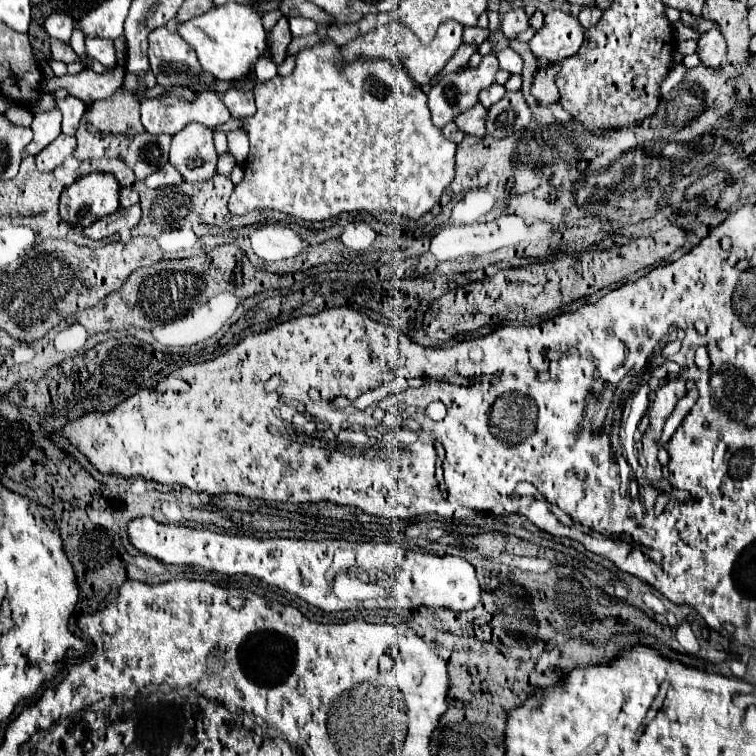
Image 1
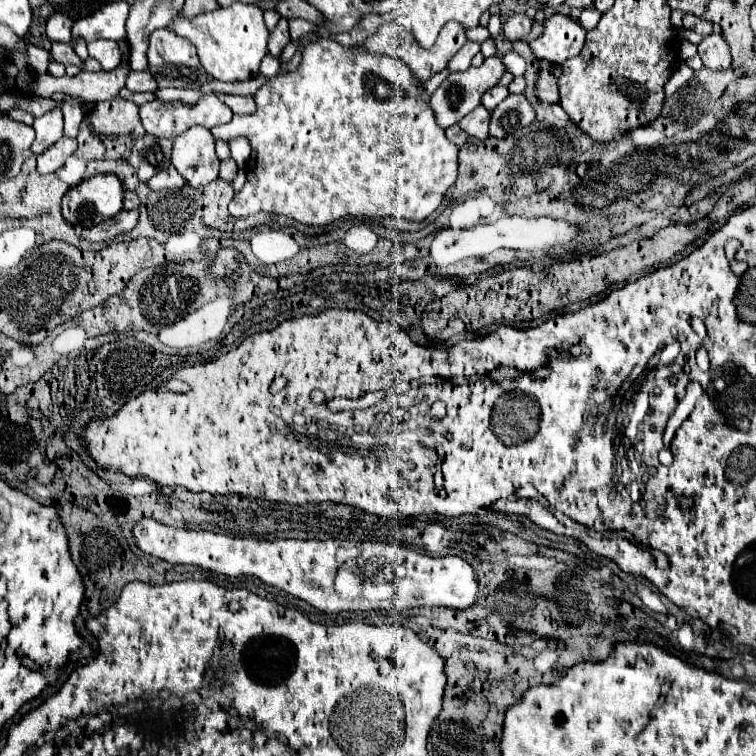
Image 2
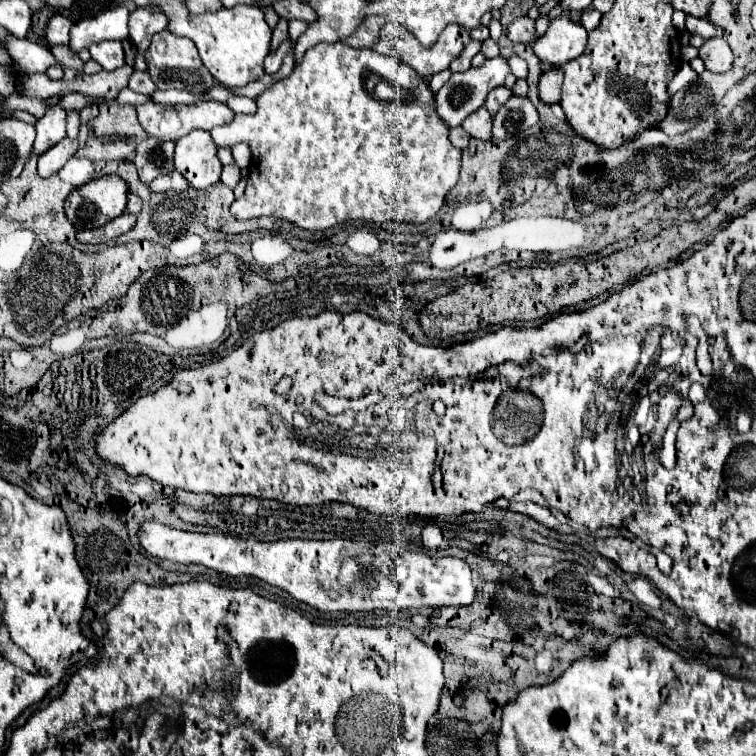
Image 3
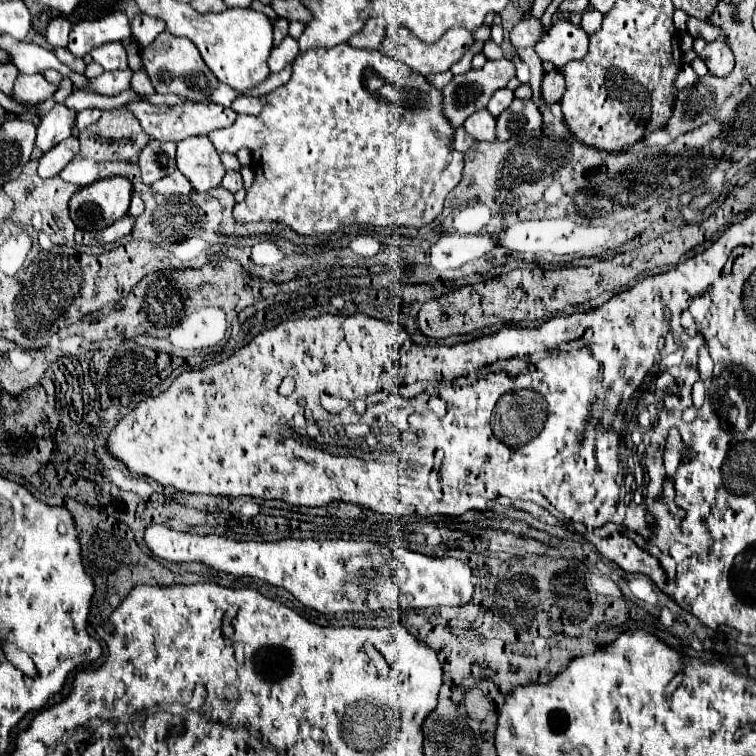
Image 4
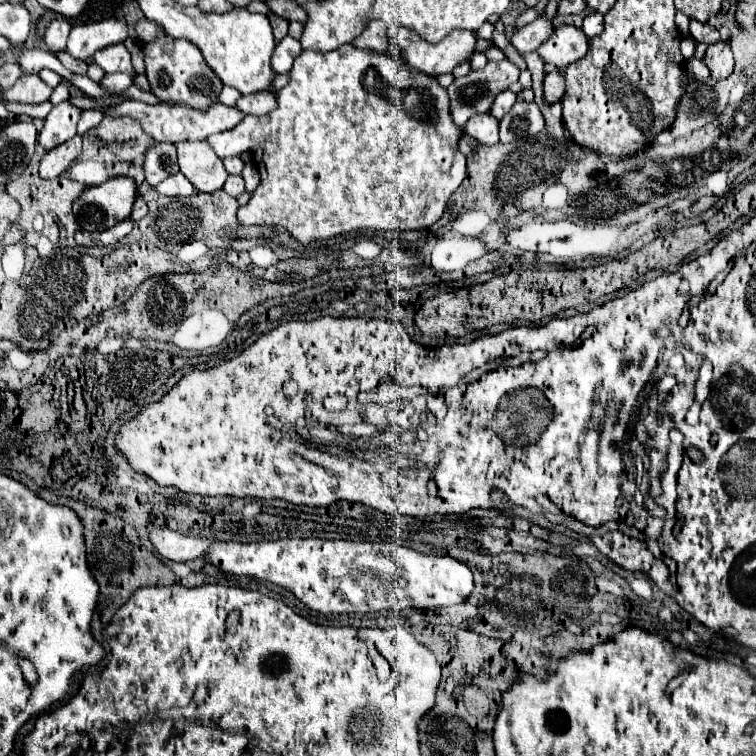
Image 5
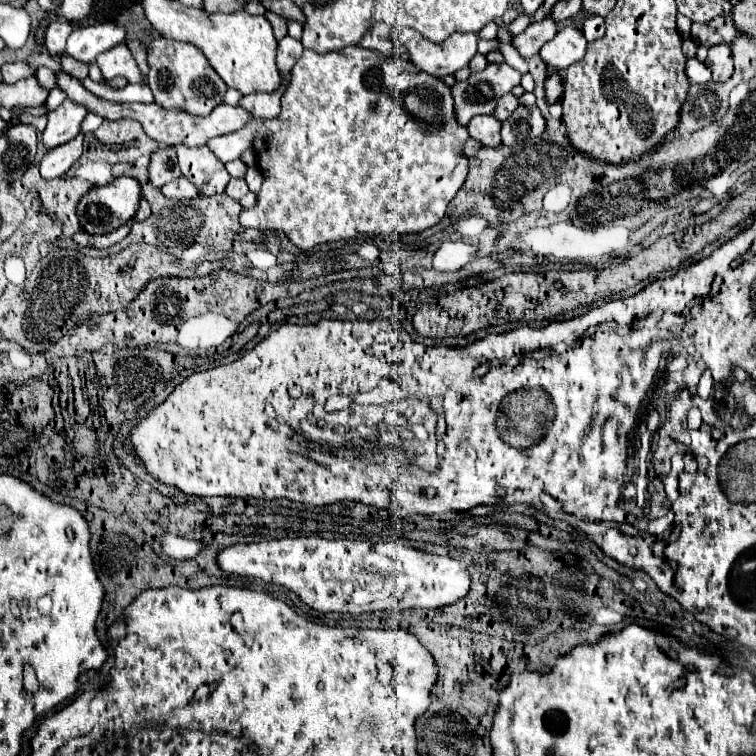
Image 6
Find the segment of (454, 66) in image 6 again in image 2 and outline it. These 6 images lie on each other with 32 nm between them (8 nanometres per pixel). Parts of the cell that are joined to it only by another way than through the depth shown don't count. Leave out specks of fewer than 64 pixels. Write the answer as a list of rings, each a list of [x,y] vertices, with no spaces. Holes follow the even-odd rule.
[[[388,22],[388,24],[382,24],[376,32],[376,36],[372,36],[366,44],[364,44],[364,50],[368,52],[374,52],[374,54],[382,54],[382,56],[390,56],[390,58],[396,58],[396,60],[402,60],[404,64],[410,66],[410,70],[416,74],[416,78],[420,82],[426,82],[428,78],[432,78],[436,72],[444,70],[448,66],[448,62],[456,56],[456,52],[468,42],[466,38],[466,30],[456,24],[456,22],[448,22],[440,34],[438,34],[438,40],[434,42],[432,48],[422,48],[418,44],[418,40],[412,36],[412,32],[408,32],[404,26],[396,24],[396,22]]]

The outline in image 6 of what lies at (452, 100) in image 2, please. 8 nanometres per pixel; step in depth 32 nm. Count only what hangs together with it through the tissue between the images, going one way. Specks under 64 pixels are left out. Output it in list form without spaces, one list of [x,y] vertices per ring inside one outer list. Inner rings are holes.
[[[506,62],[488,64],[486,70],[470,74],[466,82],[456,82],[452,86],[456,114],[460,124],[468,124],[478,114],[492,114],[496,100],[510,94],[514,86],[520,84],[522,74],[510,68]]]

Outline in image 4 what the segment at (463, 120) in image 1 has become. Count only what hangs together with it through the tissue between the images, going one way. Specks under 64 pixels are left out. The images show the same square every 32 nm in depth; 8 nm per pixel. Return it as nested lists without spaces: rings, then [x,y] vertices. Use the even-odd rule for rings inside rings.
[[[488,110],[472,114],[464,122],[464,130],[480,142],[496,142],[496,118]]]

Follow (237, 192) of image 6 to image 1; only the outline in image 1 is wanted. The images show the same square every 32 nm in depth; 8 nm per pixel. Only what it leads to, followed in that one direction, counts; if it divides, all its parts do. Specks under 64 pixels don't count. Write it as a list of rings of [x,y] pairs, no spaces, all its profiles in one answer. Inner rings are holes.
[[[226,154],[226,156],[220,156],[220,160],[218,160],[218,172],[222,174],[222,176],[228,176],[230,178],[230,174],[232,174],[232,168],[236,166],[236,160],[234,160],[234,156],[232,154]]]

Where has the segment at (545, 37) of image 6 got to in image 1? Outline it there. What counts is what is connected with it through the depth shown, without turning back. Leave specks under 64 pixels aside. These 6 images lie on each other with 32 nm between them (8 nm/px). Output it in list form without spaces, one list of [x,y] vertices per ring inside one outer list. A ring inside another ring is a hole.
[[[510,10],[502,16],[502,32],[508,40],[514,40],[518,34],[526,32],[530,28],[528,16],[524,10]]]

